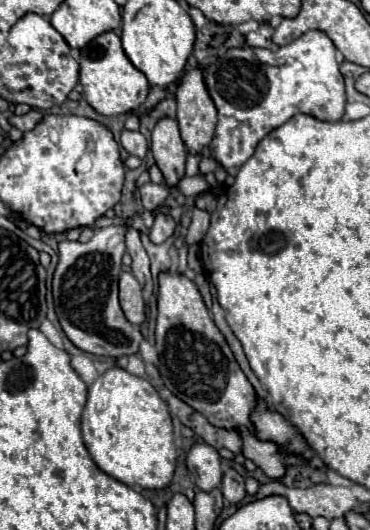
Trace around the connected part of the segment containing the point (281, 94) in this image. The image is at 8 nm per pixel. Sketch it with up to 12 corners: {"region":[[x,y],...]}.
{"region":[[334,42],[230,48],[204,70],[232,176],[294,114],[342,120]]}

